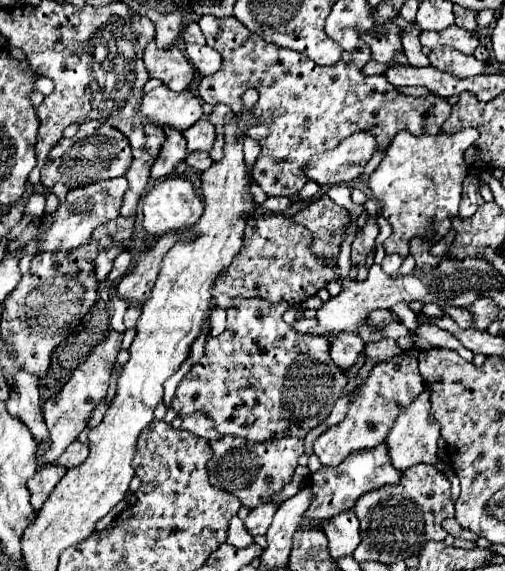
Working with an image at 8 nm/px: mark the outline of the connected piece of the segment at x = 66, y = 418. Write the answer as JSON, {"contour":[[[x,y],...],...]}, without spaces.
{"contour":[[[110,330],[106,334],[106,338],[94,348],[94,352],[72,372],[72,378],[64,384],[64,388],[54,398],[44,402],[44,408],[42,408],[44,422],[46,422],[46,426],[50,430],[50,438],[52,438],[50,448],[46,450],[46,460],[54,462],[68,448],[68,444],[78,440],[78,434],[86,428],[86,420],[88,420],[90,412],[106,396],[110,374],[114,370],[116,356],[120,352],[120,344],[122,344],[122,334],[116,330]]]}

